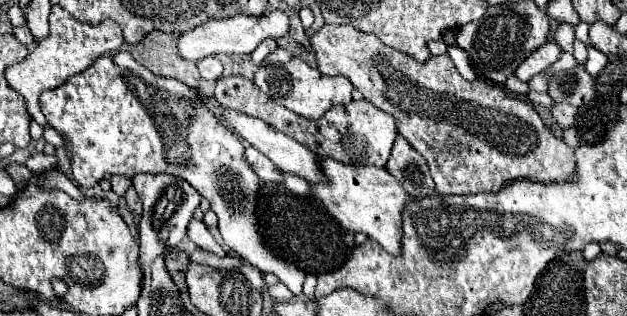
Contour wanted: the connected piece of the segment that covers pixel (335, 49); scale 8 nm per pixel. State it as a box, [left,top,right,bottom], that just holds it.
[310,25,574,195]

